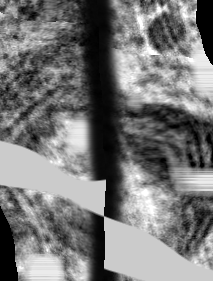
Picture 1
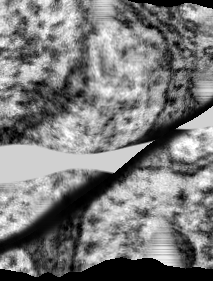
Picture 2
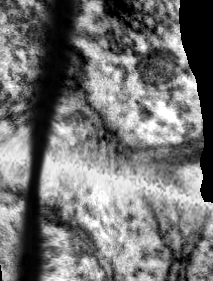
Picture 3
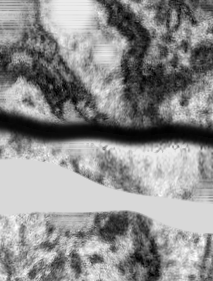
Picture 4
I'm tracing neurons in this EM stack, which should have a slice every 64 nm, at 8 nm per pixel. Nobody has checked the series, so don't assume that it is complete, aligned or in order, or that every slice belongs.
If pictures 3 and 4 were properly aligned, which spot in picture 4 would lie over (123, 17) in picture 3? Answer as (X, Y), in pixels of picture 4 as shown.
(173, 3)

